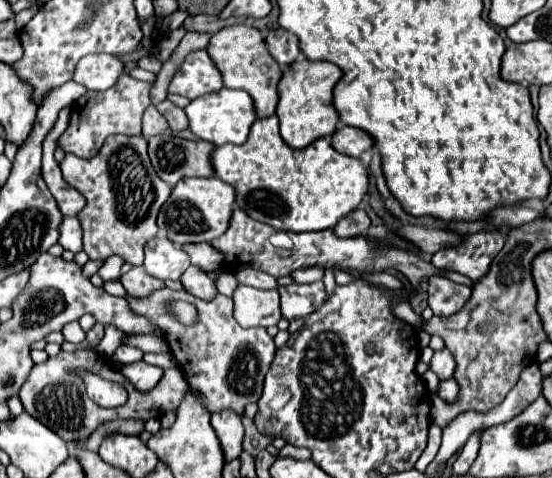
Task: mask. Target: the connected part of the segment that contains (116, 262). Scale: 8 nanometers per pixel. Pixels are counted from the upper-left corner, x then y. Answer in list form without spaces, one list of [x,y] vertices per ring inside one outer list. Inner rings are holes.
[[[108,258],[108,260],[104,260],[104,266],[102,266],[102,270],[98,272],[100,274],[100,278],[102,280],[120,280],[120,276],[122,276],[122,272],[120,272],[120,268],[122,268],[122,264],[124,264],[124,260],[122,258]]]

